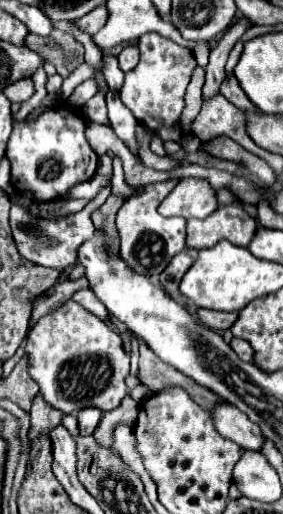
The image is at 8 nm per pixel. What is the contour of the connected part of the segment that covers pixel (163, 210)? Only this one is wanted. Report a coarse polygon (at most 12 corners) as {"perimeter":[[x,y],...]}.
{"perimeter":[[182,178],[162,200],[164,216],[206,218],[218,208],[214,190]]}

